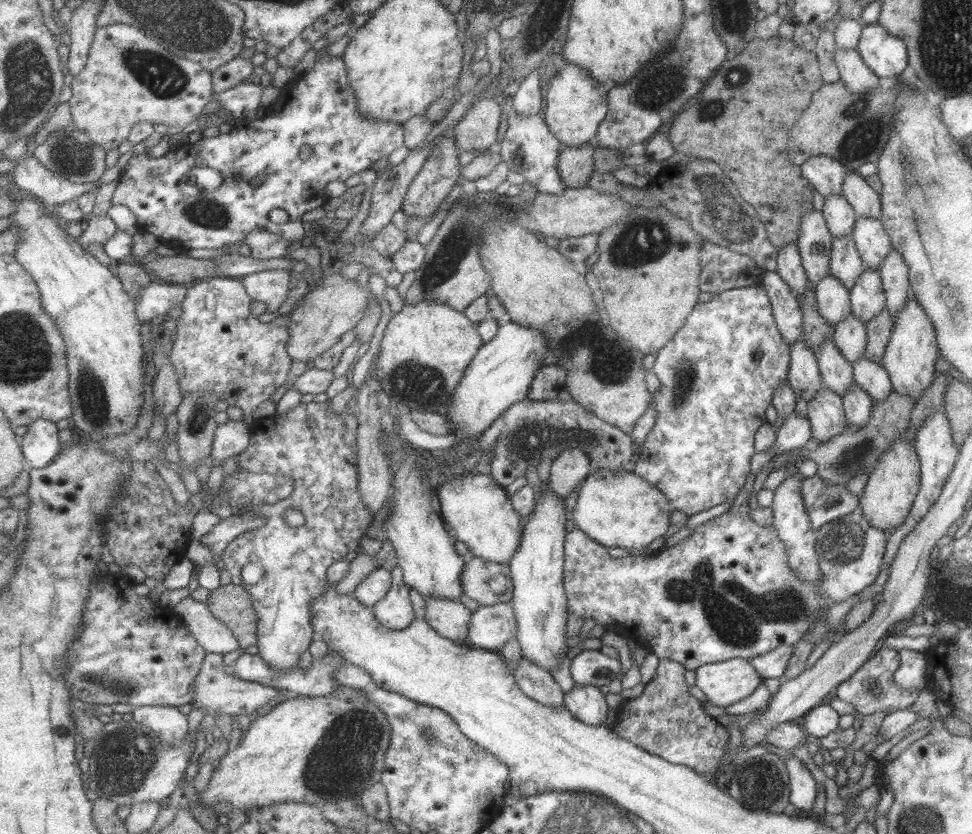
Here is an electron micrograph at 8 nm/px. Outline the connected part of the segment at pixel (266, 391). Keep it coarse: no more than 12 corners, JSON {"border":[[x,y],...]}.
{"border":[[244,282],[190,285],[172,360],[185,393],[244,410],[286,384],[294,318]]}

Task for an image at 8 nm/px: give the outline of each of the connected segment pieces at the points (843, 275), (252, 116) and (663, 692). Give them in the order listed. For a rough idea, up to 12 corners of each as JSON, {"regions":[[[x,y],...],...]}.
{"regions":[[[852,233],[833,237],[829,264],[851,290],[866,265]],[[262,84],[215,93],[219,109],[254,122],[261,117]],[[661,660],[614,730],[646,752],[710,775],[727,727]]]}

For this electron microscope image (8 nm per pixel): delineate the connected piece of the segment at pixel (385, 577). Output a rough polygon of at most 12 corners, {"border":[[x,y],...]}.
{"border":[[391,567],[362,582],[356,598],[374,609],[394,588]]}

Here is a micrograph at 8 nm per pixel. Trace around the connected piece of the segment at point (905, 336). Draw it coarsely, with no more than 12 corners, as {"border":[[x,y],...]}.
{"border":[[912,295],[894,318],[882,366],[918,400],[936,376],[936,329]]}

